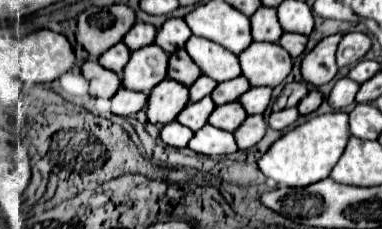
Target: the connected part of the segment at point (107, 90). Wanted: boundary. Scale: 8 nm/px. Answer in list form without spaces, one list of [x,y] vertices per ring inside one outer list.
[[[86,62],[82,74],[90,82],[90,94],[96,98],[112,98],[120,90],[120,74],[102,68],[98,62]]]

